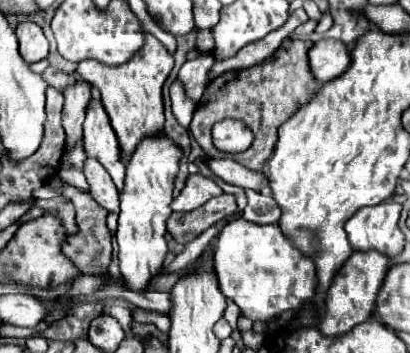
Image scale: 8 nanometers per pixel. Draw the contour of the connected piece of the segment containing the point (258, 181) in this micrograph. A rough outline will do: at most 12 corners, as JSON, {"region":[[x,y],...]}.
{"region":[[209,159],[225,183],[261,189],[267,177],[233,159]]}

